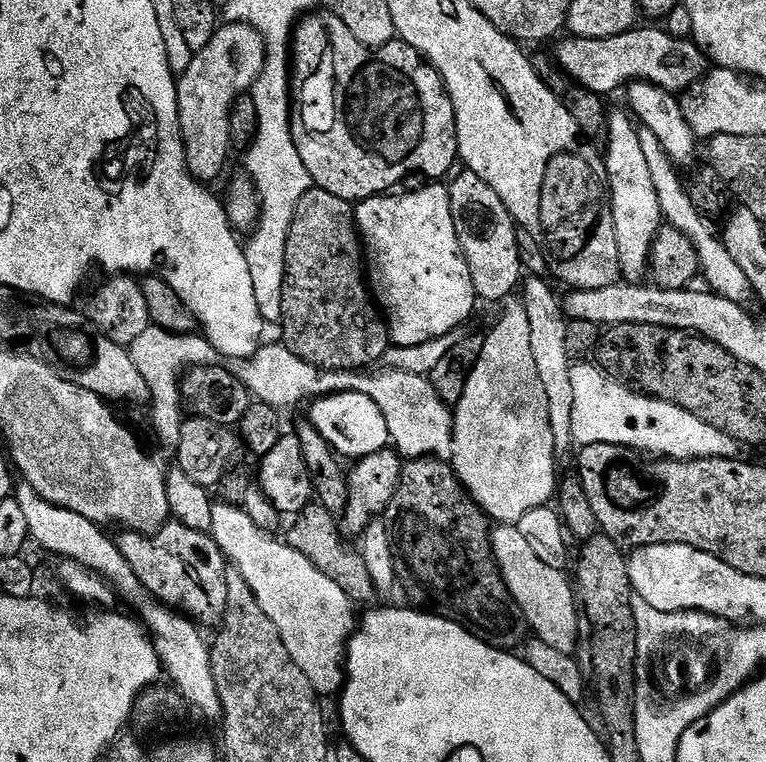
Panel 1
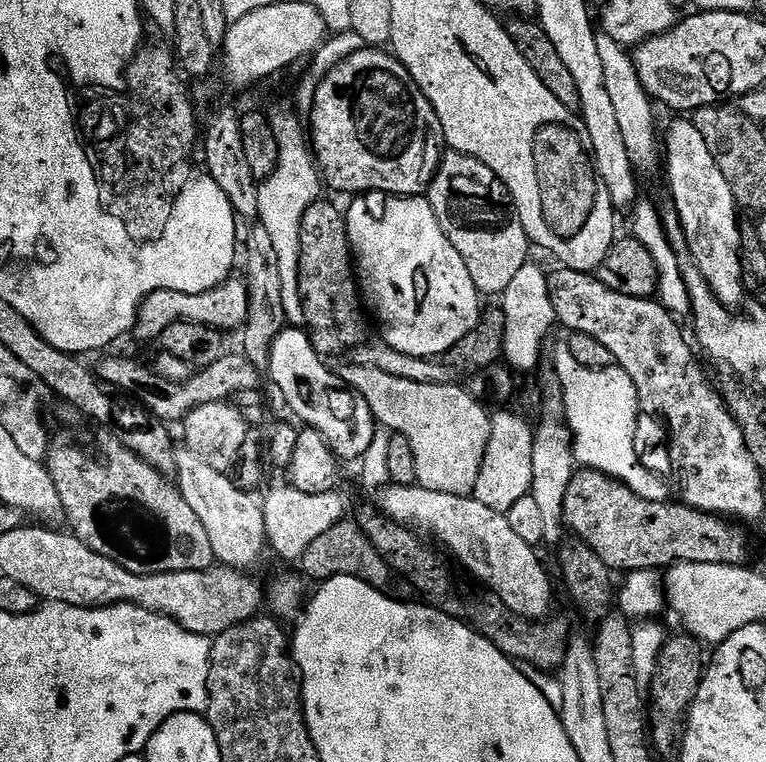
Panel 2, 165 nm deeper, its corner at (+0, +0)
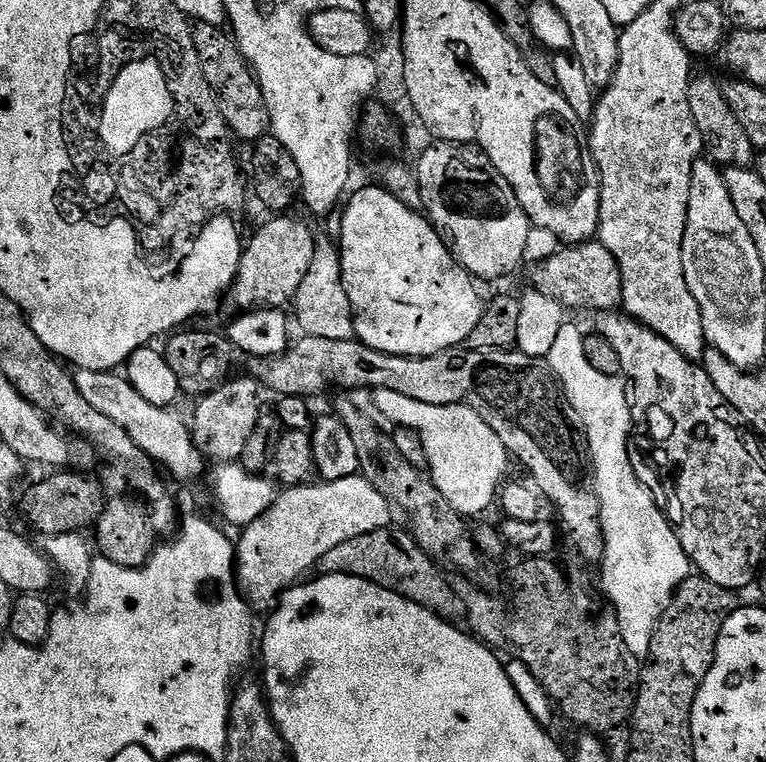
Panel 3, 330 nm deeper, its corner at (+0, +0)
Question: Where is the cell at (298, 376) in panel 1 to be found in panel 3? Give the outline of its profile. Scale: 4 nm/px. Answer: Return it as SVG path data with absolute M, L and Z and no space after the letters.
M385 388L375 389L370 402L392 426L419 432L422 446L426 446L427 475L438 494L442 494L444 501L459 516L480 516L491 504L497 503L510 457L498 434L494 434L494 430L490 430L490 426L486 426L486 422L472 408L466 404L430 406L430 402L417 402L414 398L406 398L406 394L397 394Z

